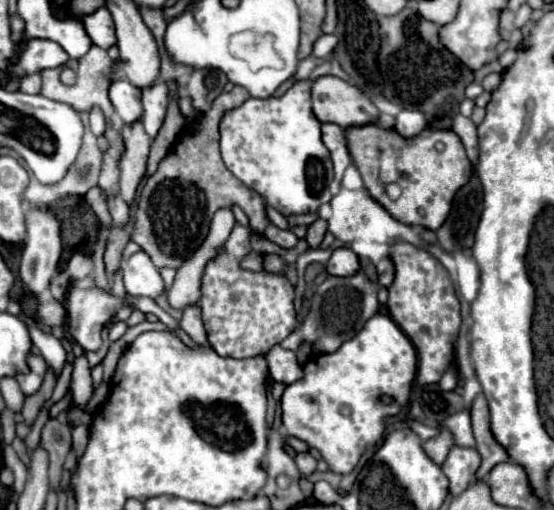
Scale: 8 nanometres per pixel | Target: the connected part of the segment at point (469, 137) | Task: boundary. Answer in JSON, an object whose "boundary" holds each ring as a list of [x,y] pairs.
{"boundary":[[[458,114],[452,120],[452,130],[462,140],[464,148],[466,148],[466,154],[468,154],[468,160],[476,168],[476,164],[478,164],[478,134],[476,134],[474,122],[470,118],[464,118],[462,114]]]}

